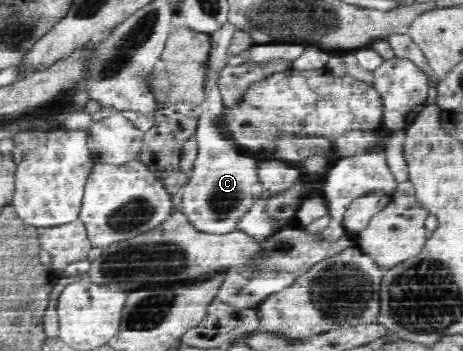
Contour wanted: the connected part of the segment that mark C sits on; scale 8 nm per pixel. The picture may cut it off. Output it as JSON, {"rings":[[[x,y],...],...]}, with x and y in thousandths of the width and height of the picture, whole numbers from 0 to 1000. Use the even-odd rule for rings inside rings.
{"rings":[[[486,66],[469,91],[454,97],[454,140],[445,174],[445,271],[434,302],[434,325],[421,373],[425,442],[408,513],[393,530],[397,553],[397,610],[406,613],[423,652],[462,670],[497,664],[512,652],[518,618],[542,595],[553,567],[568,550],[566,524],[555,501],[557,453],[540,444],[499,390],[488,362],[490,305],[484,299],[475,254],[477,208],[497,188],[501,154],[495,148],[510,83]]]}

